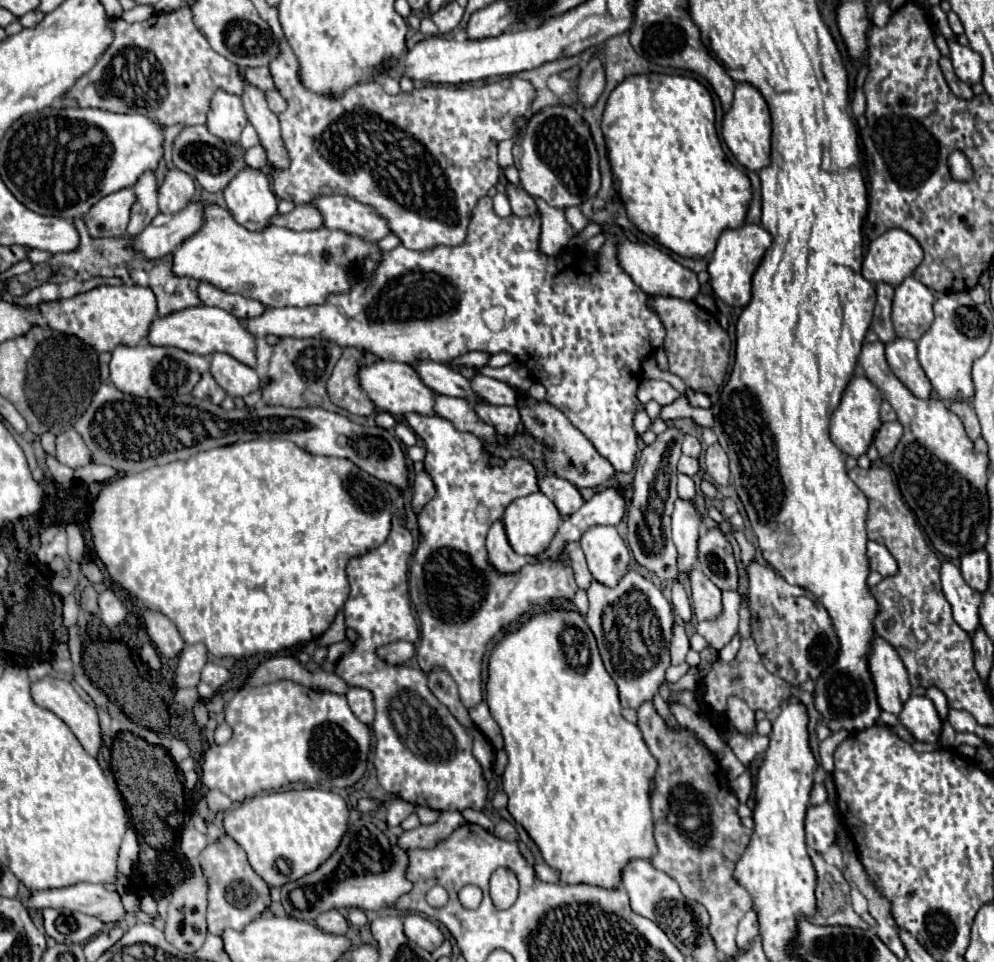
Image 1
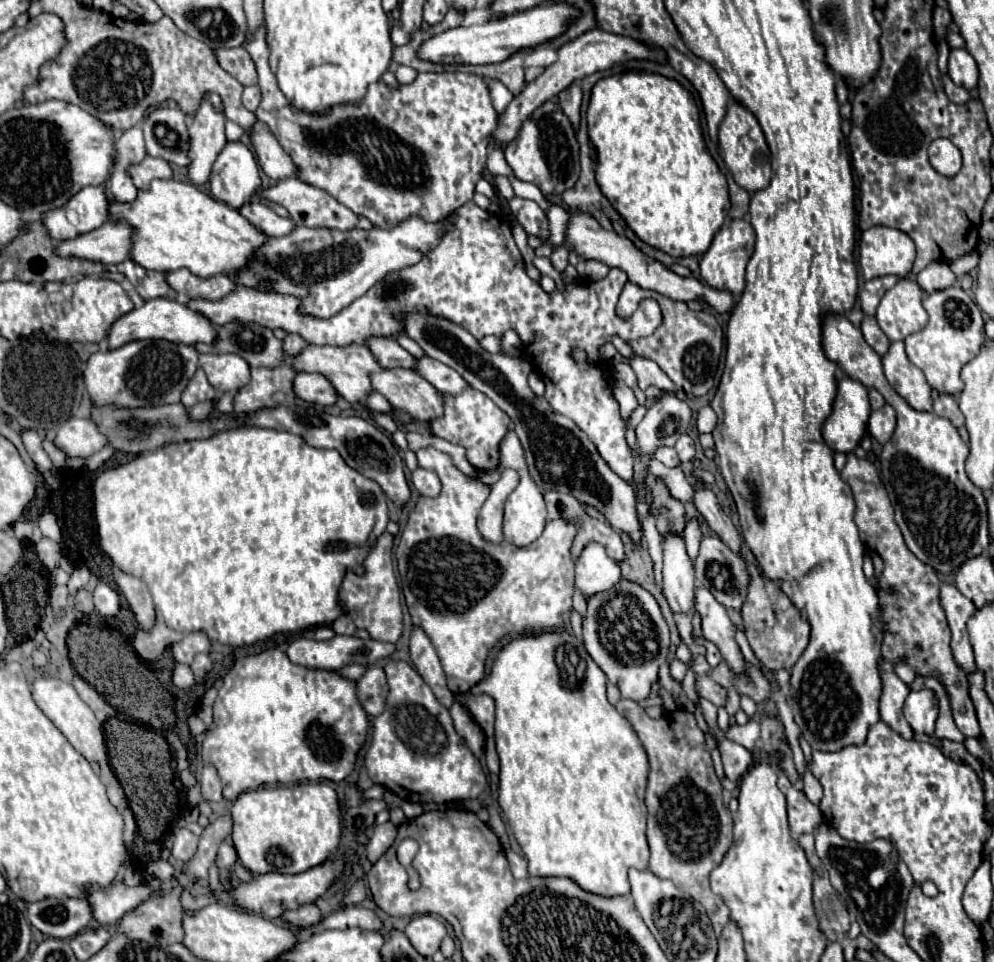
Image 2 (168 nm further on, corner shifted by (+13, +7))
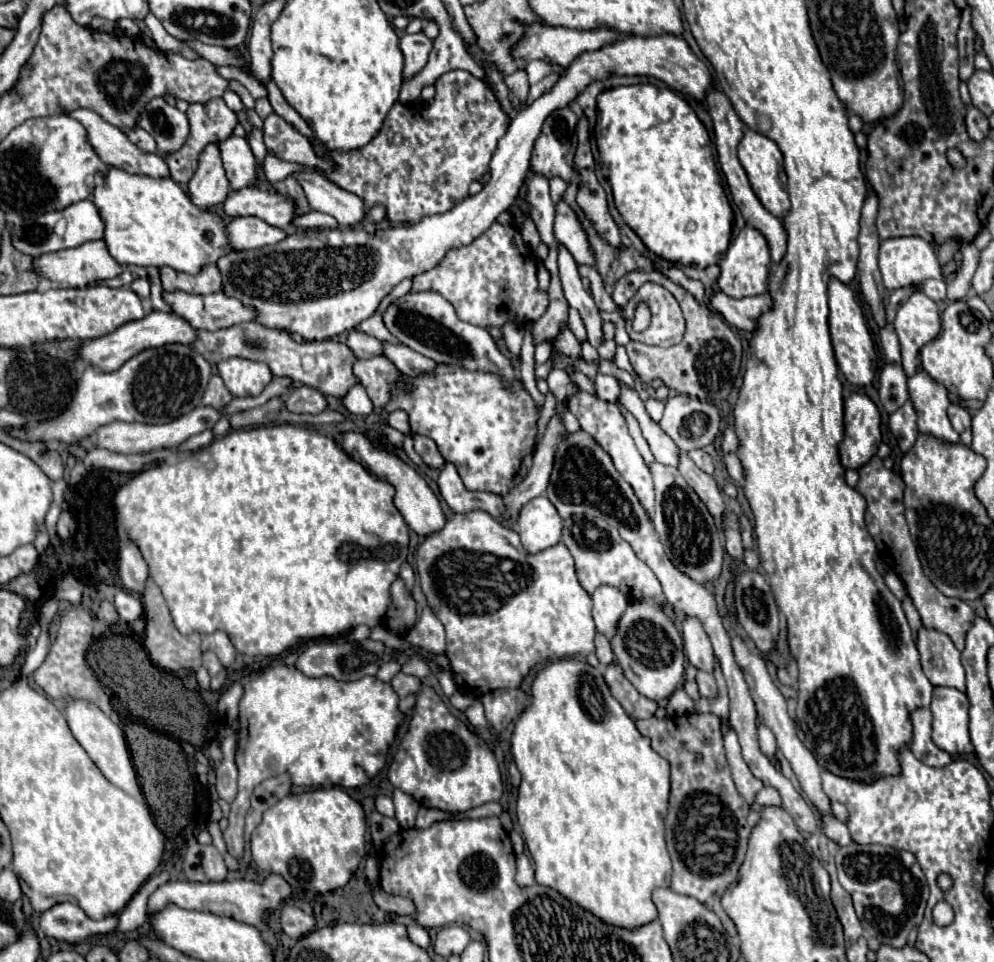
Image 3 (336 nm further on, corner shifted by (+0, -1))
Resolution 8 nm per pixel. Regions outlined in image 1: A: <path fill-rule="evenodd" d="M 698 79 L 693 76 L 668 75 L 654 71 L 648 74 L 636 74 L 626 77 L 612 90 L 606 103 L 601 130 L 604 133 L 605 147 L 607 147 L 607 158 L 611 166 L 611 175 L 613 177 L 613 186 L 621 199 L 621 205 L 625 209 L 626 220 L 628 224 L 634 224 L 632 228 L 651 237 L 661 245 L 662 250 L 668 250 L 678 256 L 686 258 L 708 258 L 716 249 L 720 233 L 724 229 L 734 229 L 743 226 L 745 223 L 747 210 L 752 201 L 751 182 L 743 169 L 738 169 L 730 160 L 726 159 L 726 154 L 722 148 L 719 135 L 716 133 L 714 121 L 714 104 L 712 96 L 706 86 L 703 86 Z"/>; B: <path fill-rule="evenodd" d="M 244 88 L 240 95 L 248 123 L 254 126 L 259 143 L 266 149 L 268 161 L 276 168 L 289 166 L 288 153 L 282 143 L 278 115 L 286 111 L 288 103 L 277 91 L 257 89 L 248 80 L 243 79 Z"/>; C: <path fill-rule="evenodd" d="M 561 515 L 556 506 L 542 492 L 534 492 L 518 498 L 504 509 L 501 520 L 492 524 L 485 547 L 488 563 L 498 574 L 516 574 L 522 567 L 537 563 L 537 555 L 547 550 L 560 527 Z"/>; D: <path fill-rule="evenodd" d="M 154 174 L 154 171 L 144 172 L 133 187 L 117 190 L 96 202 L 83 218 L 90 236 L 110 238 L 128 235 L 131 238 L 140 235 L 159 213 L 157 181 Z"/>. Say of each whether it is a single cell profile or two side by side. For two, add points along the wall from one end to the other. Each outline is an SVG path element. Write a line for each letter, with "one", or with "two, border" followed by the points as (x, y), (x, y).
A: one
B: two, border (265, 91), (264, 96), (267, 106), (277, 115)
C: two, border (501, 520), (509, 545), (517, 553), (533, 554), (535, 556)
D: two, border (133, 187), (135, 201), (130, 208), (126, 226), (127, 234)

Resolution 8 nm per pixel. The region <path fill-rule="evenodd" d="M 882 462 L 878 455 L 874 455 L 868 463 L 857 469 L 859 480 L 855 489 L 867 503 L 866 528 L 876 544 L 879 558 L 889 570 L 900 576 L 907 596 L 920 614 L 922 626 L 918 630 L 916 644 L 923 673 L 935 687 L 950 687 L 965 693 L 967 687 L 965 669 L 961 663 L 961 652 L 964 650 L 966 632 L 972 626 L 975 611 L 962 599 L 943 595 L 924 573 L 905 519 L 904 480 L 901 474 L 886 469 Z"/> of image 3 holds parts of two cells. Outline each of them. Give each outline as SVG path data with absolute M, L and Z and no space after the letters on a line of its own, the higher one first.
M874 455L868 463L857 469L859 480L855 489L864 497L867 503L866 528L868 528L870 536L876 544L877 554L879 554L881 561L886 564L889 570L894 571L902 579L907 596L912 600L914 608L920 614L922 626L926 629L945 633L952 640L954 646L962 652L965 647L966 632L972 626L975 611L962 599L943 595L924 573L916 545L910 536L905 519L903 505L904 480L902 480L901 474L886 469L882 462L878 455Z
M920 626L917 651L921 667L935 687L950 687L965 693L965 669L961 663L961 651L945 633Z

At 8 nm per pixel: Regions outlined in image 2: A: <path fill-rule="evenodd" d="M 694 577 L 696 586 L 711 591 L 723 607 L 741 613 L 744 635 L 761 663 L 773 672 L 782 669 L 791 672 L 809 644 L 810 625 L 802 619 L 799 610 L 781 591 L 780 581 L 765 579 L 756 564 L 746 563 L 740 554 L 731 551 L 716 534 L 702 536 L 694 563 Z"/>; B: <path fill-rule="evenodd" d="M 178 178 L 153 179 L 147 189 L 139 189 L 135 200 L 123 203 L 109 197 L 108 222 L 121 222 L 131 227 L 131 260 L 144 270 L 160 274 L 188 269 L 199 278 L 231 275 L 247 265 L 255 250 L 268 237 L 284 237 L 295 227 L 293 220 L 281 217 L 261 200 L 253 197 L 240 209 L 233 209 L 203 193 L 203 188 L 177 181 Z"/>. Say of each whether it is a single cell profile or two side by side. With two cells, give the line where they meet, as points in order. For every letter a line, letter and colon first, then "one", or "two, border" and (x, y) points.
A: two, border (747, 563), (749, 582), (741, 612)
B: two, border (239, 210), (238, 212), (248, 222), (268, 236)

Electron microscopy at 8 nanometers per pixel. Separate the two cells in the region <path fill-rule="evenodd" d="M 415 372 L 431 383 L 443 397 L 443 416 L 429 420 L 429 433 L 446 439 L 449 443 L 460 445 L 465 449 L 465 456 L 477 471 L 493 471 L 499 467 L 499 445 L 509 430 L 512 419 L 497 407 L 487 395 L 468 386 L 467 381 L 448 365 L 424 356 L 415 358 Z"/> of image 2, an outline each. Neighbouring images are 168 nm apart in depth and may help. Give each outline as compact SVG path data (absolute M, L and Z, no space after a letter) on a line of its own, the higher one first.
M432 357L415 358L414 371L442 394L459 395L468 386L467 381L455 369Z
M467 386L459 395L442 394L442 397L443 416L429 420L428 426L431 425L431 429L428 429L429 433L464 447L467 461L477 471L497 469L500 461L499 445L510 431L509 423L512 419L509 415L487 398L487 395L471 386Z

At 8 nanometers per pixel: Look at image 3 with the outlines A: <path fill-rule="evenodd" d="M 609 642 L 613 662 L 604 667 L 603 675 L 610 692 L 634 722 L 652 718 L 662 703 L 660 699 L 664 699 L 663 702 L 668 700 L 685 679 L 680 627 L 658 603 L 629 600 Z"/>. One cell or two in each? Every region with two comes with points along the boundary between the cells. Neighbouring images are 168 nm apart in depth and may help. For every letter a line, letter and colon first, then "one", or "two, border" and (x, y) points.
A: two, border (612, 662), (620, 668), (623, 676), (642, 695), (651, 698), (658, 704)

